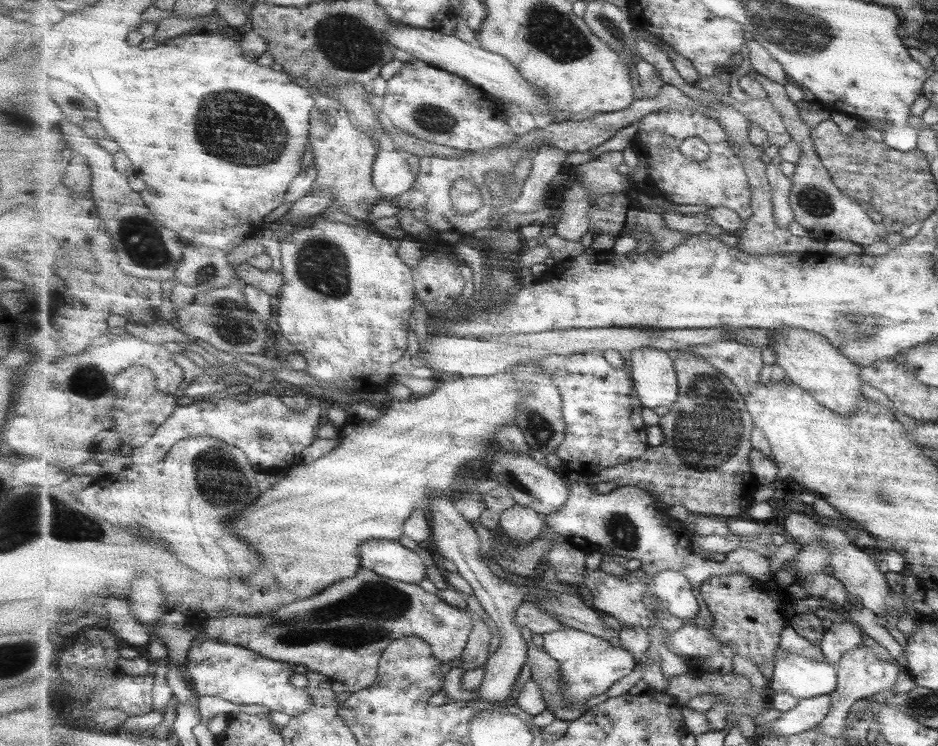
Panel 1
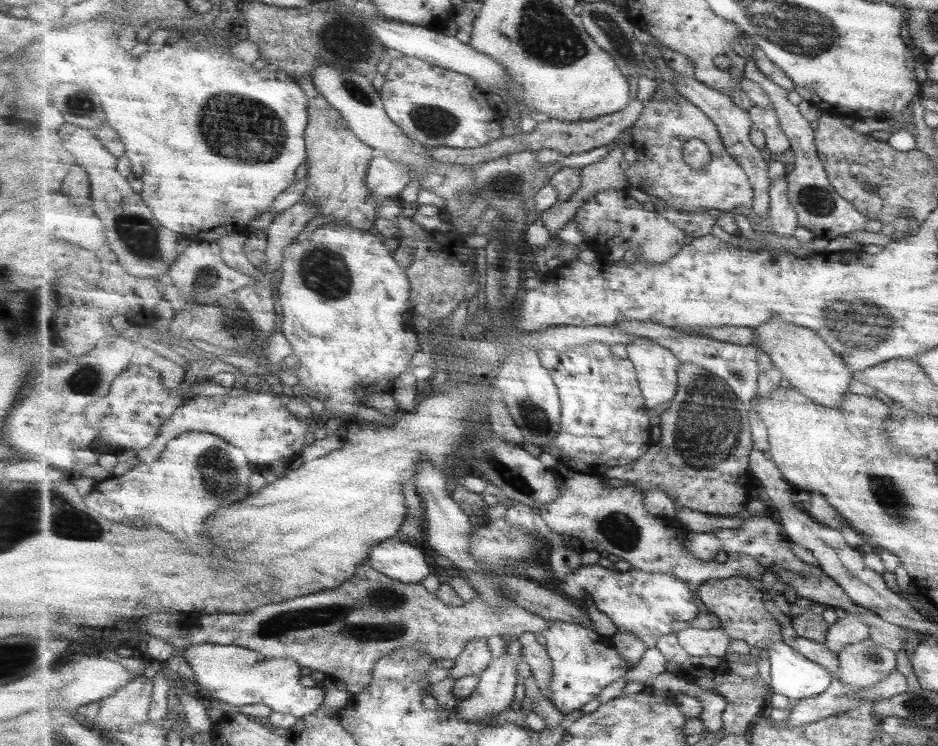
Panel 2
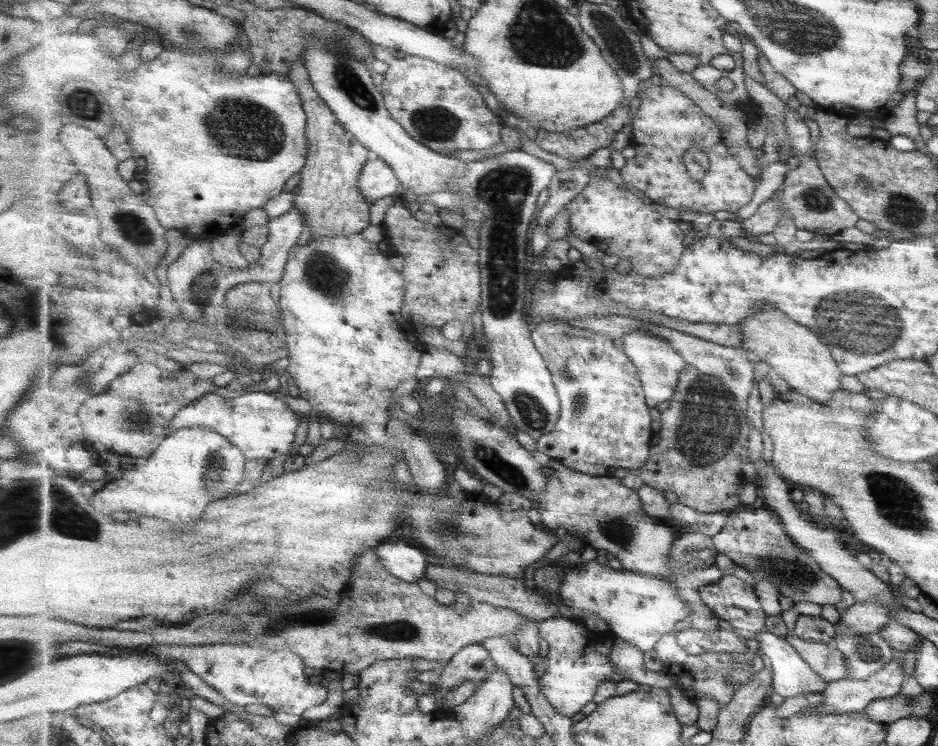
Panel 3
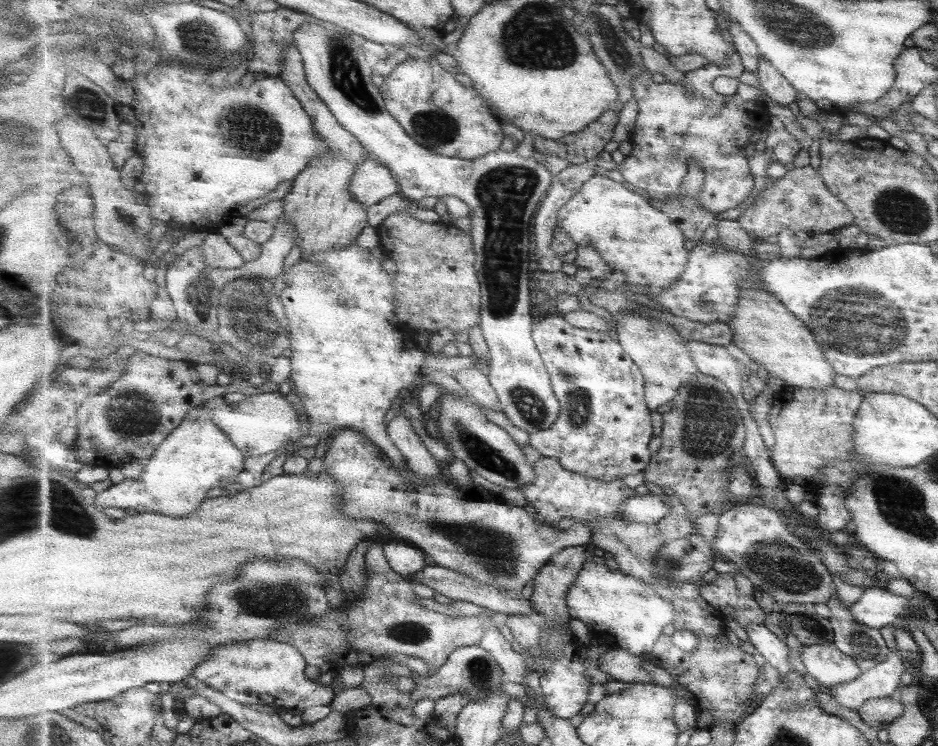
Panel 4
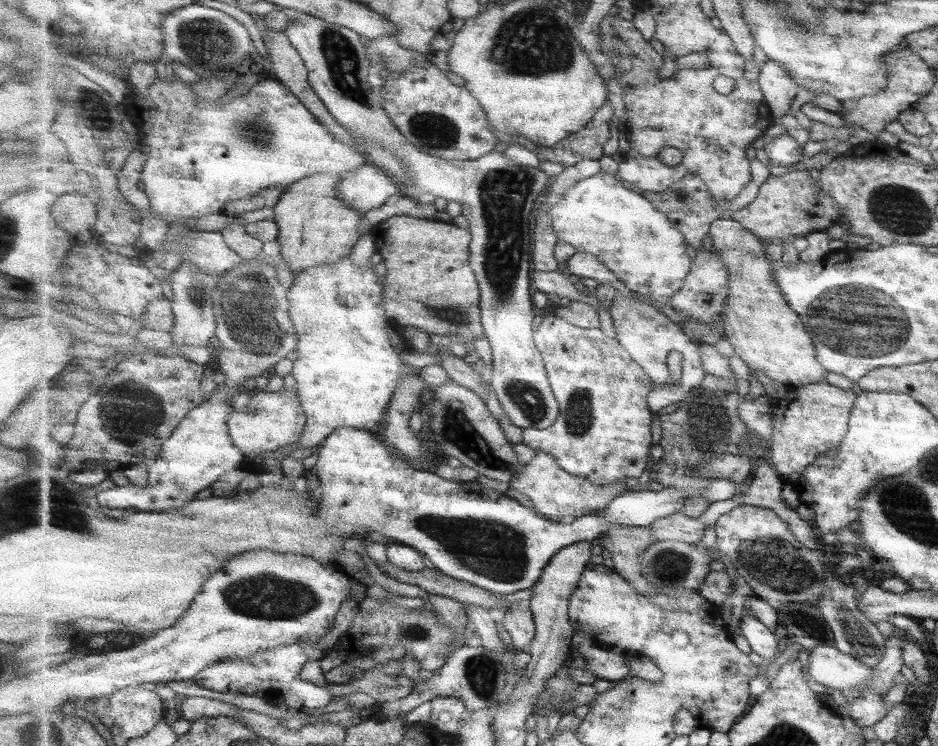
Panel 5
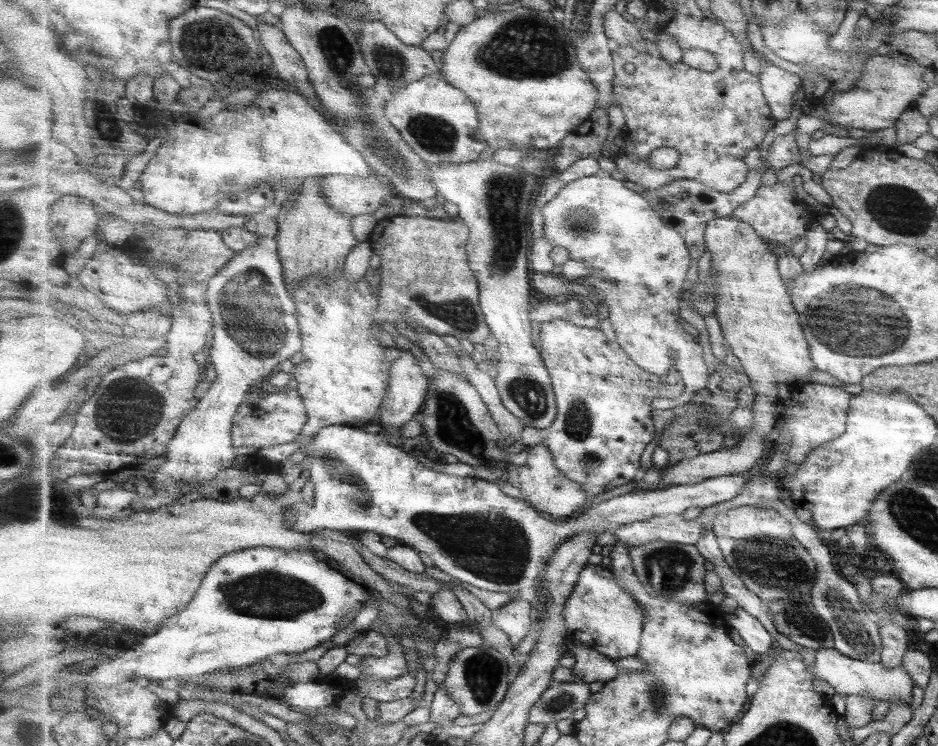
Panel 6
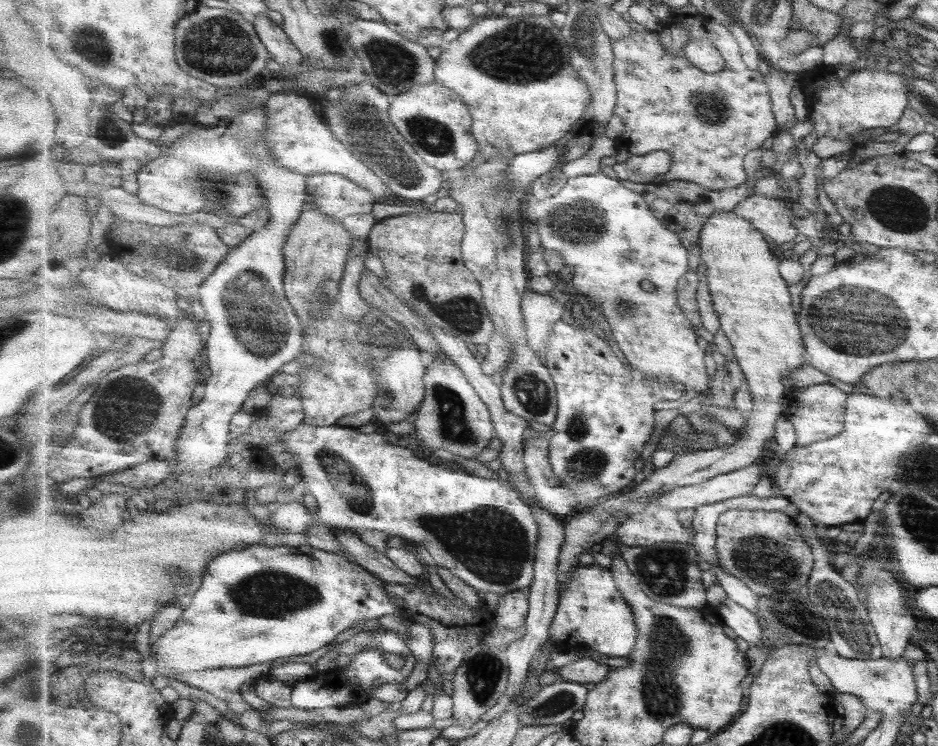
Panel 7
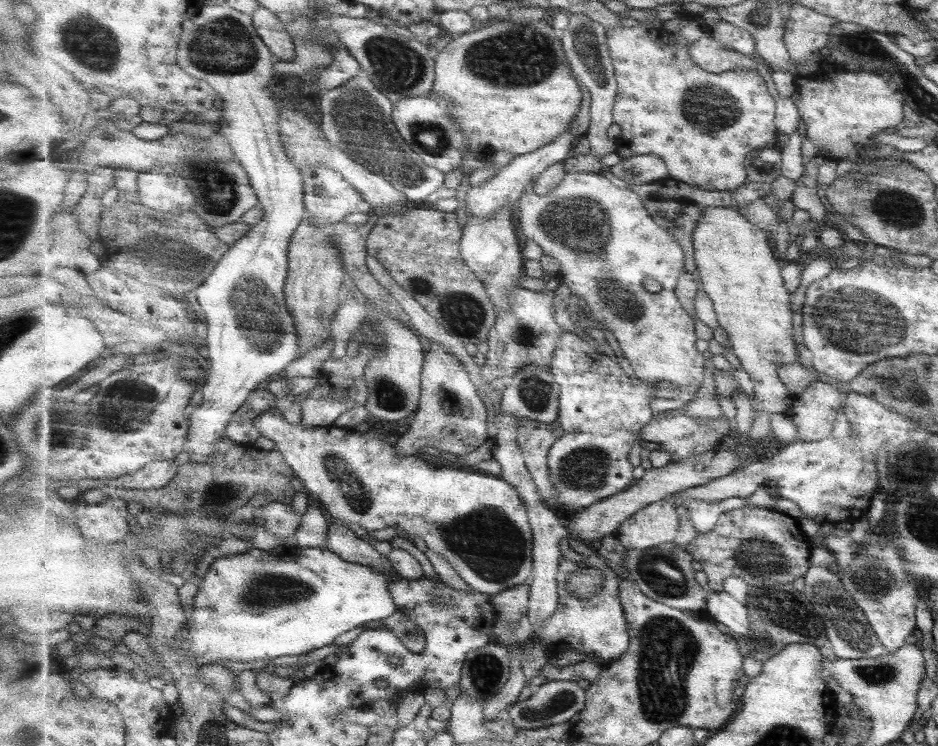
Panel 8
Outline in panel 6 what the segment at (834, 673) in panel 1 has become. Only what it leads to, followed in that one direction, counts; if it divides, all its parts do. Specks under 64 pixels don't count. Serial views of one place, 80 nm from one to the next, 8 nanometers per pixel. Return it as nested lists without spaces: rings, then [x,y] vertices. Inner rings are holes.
[[[738,607],[737,610],[726,615],[726,620],[729,621],[732,628],[737,630],[753,653],[767,654],[776,645],[769,629],[743,608]]]

